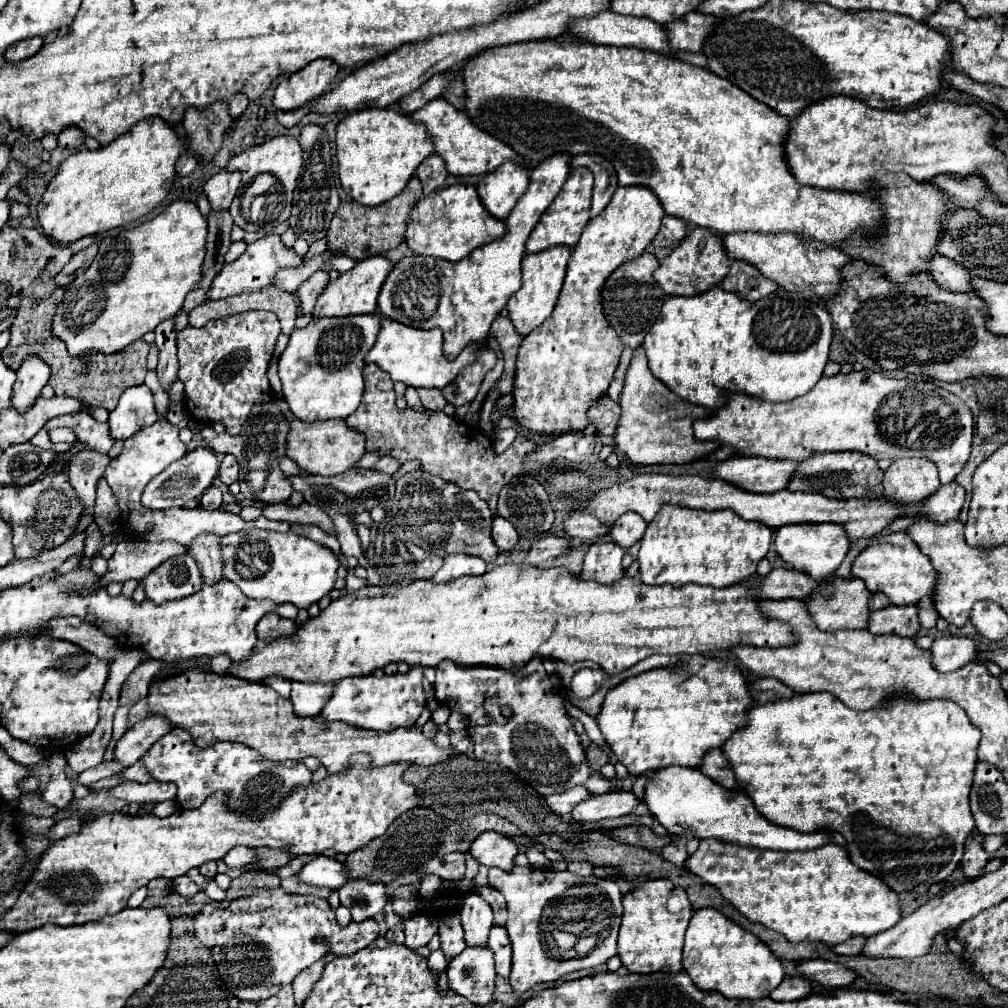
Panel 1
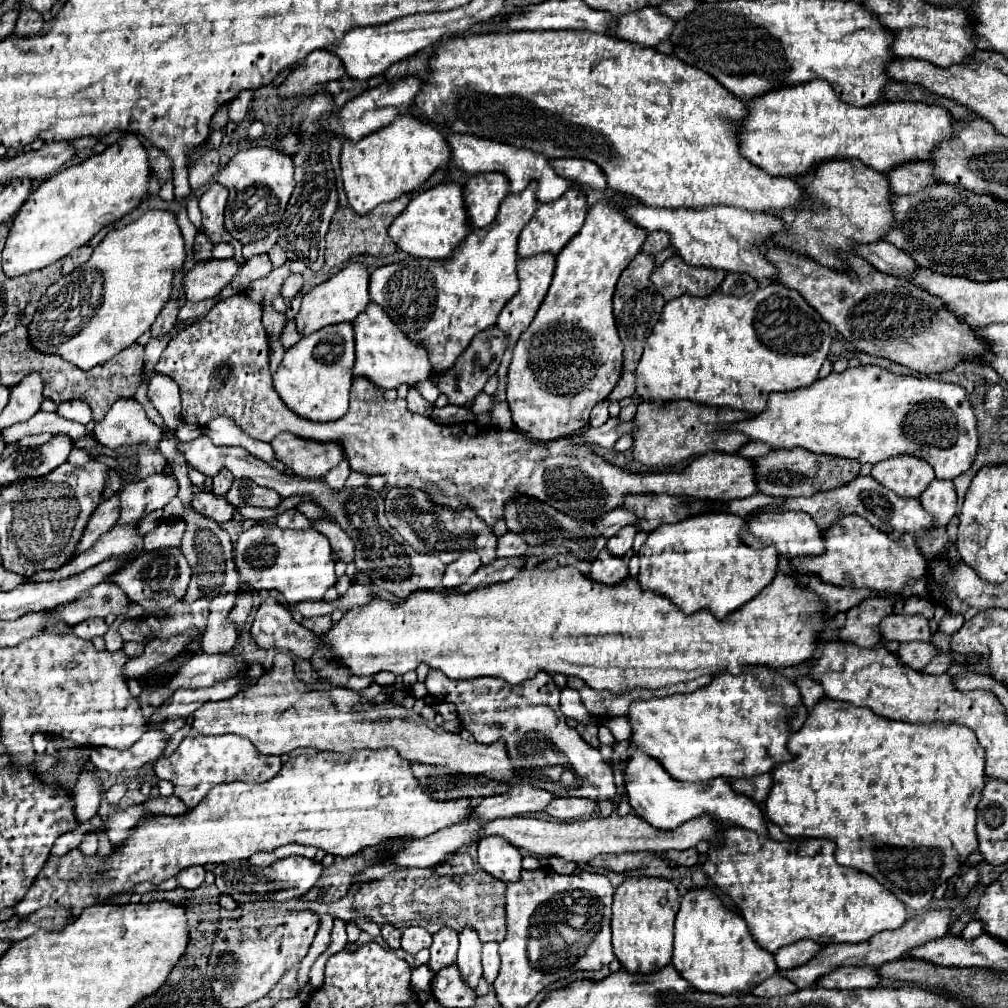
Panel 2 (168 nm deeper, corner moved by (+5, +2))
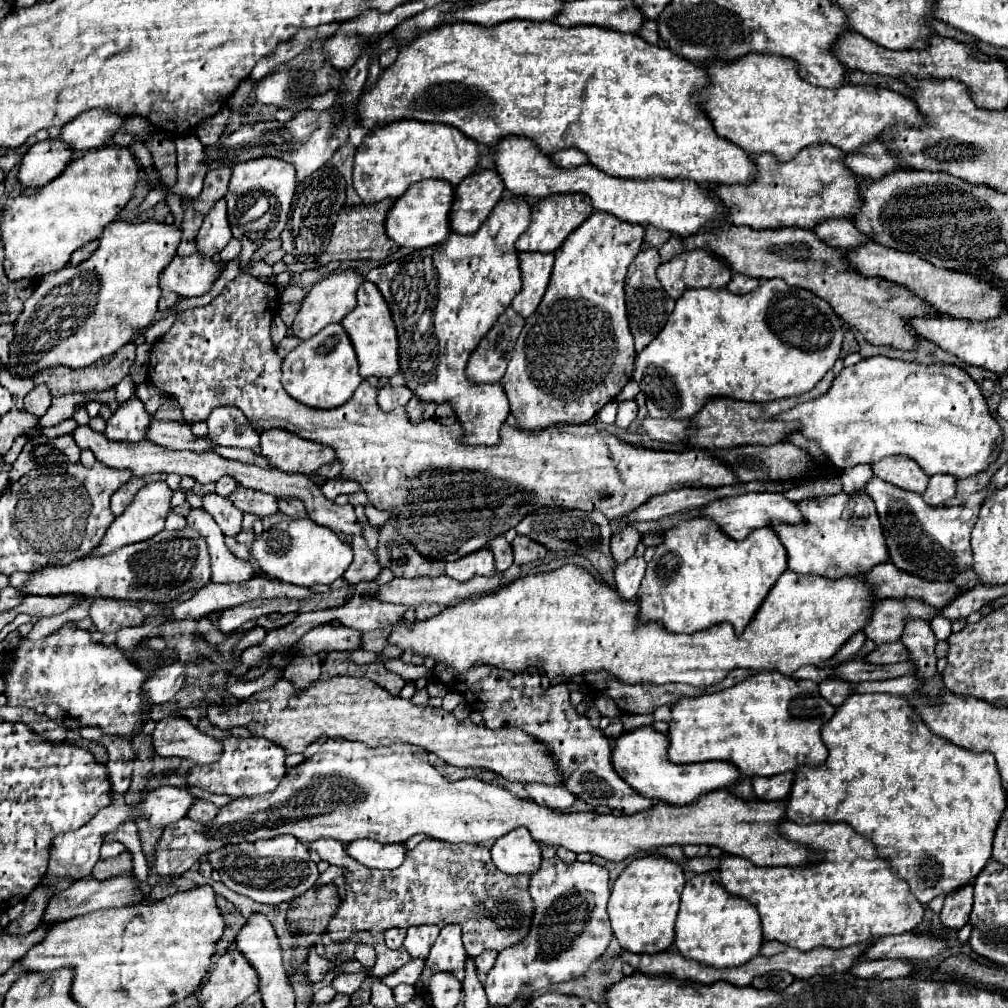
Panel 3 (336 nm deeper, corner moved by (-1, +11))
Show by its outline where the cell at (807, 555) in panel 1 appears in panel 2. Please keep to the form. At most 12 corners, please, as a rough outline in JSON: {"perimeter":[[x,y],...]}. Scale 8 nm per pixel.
{"perimeter":[[803,512],[749,514],[751,546],[781,556],[821,554],[823,538]]}

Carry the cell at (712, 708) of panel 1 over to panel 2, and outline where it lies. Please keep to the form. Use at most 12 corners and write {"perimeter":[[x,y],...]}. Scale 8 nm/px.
{"perimeter":[[781,670],[631,704],[631,748],[677,780],[751,778],[809,710]]}

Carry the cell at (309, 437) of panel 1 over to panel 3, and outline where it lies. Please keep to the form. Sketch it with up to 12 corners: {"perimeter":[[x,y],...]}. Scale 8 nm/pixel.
{"perimeter":[[283,429],[261,431],[261,455],[285,473],[335,461],[327,445]]}

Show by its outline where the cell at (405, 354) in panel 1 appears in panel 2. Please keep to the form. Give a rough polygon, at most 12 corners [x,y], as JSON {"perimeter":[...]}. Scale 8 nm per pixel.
{"perimeter":[[375,302],[353,320],[353,376],[431,380],[427,352]]}

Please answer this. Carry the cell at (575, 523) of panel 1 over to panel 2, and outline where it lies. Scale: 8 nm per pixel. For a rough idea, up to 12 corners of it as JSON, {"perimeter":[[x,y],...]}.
{"perimeter":[[617,508],[597,522],[597,530],[611,538],[625,526],[639,528],[631,510]]}

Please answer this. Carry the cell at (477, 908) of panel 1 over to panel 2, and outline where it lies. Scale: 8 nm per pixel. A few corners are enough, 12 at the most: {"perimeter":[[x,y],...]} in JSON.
{"perimeter":[[475,930],[459,934],[457,968],[475,988],[481,978],[481,942]]}

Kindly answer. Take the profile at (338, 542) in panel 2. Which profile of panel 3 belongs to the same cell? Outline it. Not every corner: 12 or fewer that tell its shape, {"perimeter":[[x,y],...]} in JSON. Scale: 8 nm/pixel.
{"perimeter":[[353,535],[353,563],[343,573],[349,583],[375,579],[377,555],[363,535]]}

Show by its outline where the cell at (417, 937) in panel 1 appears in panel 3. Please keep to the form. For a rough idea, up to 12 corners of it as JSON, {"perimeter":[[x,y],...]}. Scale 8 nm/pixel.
{"perimeter":[[409,927],[403,947],[411,957],[429,955],[439,927]]}

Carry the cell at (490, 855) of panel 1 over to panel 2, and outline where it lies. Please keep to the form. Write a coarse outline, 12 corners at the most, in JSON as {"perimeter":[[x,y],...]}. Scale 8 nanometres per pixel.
{"perimeter":[[505,838],[479,840],[479,866],[493,878],[517,882],[523,856]]}

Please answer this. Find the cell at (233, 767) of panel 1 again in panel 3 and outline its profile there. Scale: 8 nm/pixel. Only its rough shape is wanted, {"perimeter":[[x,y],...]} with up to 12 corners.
{"perimeter":[[263,737],[219,741],[221,757],[193,763],[187,787],[263,795],[287,771],[287,753]]}

